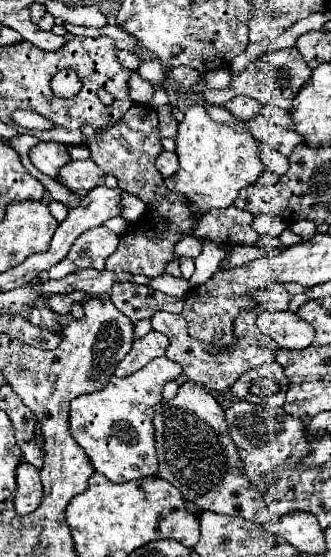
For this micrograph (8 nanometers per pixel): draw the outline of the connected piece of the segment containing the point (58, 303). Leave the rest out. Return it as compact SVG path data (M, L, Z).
M75 291L69 295L52 295L47 299L47 303L54 312L64 315L71 312L73 303L82 302L85 295L82 291Z

